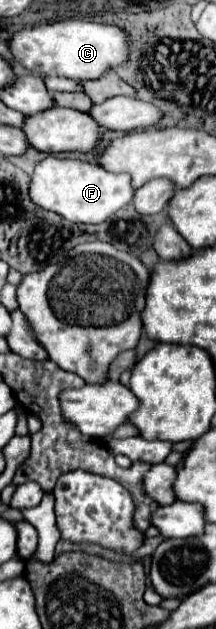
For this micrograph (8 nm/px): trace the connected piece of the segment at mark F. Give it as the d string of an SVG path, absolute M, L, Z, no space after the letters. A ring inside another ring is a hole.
M47 157L35 167L29 193L33 203L47 211L59 213L73 223L103 223L109 215L133 201L135 189L129 175L105 171L99 163Z

